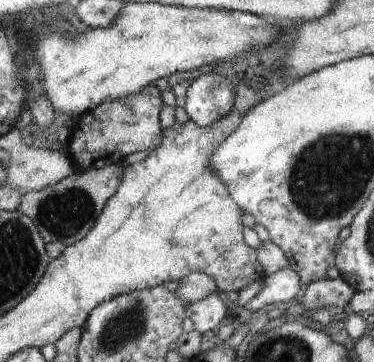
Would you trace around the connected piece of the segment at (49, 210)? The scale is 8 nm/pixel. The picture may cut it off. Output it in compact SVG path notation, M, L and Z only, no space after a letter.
M117 164L88 171L78 170L52 186L22 195L18 211L34 221L45 243L61 242L66 247L72 246L92 230L102 209L116 194L122 172L124 169Z

